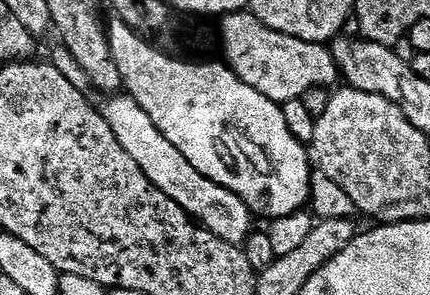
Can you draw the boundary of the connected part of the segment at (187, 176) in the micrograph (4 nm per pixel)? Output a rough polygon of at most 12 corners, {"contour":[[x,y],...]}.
{"contour":[[119,92],[100,106],[120,148],[191,218],[245,243],[252,211],[196,172]]}

